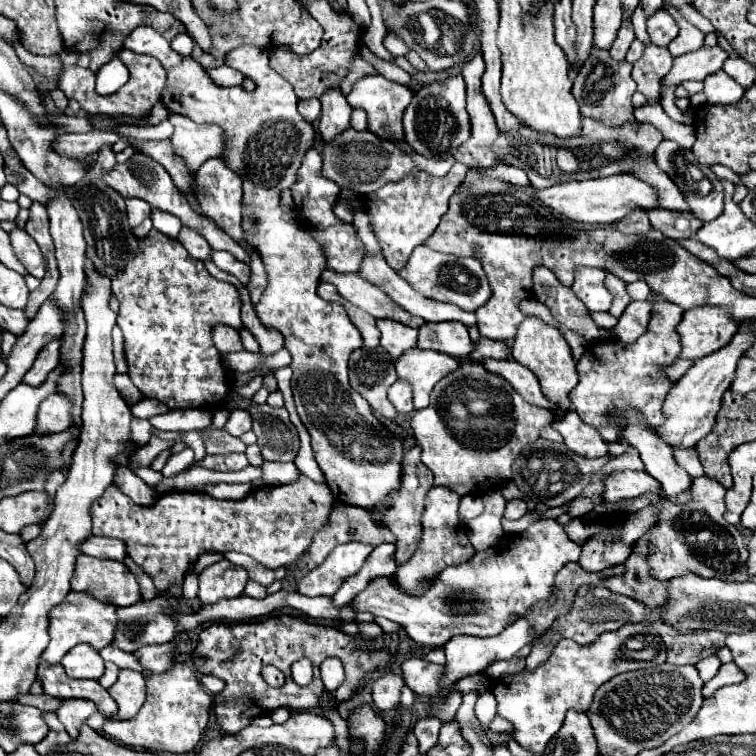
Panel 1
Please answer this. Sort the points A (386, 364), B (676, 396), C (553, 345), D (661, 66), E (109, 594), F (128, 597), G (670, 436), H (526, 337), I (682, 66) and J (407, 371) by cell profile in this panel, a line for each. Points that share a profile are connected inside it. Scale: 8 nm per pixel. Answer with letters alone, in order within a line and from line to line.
A
B G
C H
D
E F
I
J

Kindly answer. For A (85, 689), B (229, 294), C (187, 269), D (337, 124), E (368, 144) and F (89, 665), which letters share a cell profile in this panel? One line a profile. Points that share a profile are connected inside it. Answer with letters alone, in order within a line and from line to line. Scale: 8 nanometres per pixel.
A
B C
D
E
F

